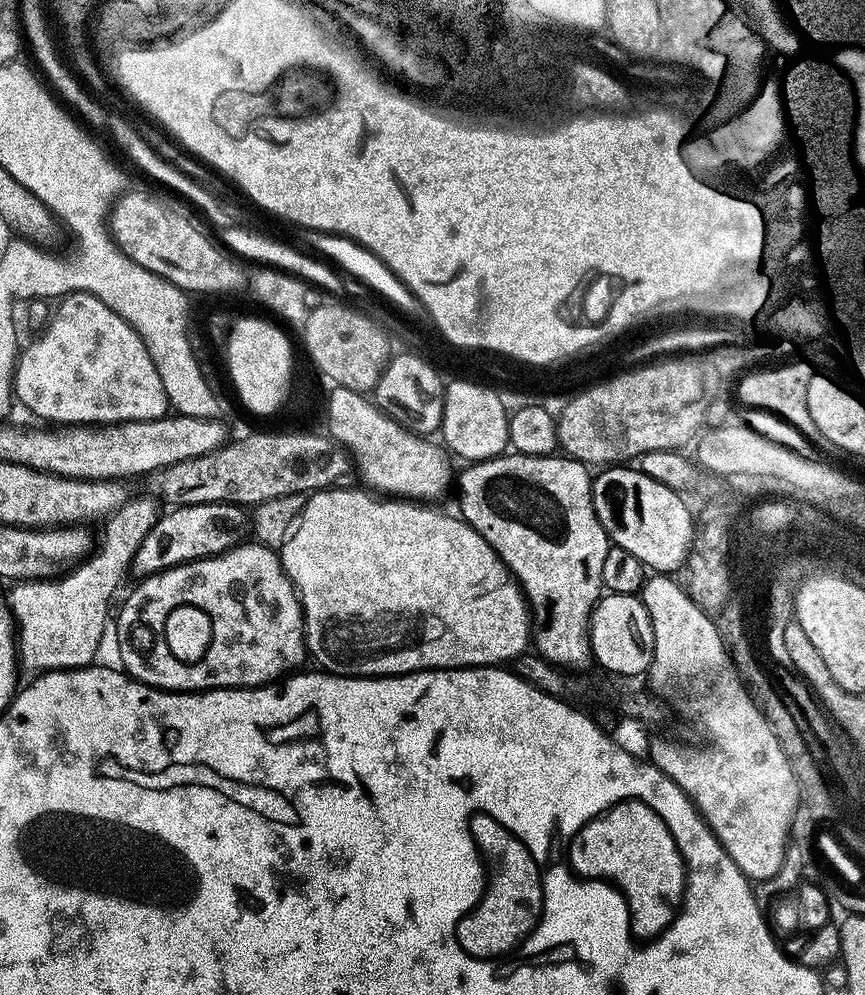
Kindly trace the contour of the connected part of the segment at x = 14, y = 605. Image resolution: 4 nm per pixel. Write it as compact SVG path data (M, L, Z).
M148 496L141 500L132 498L125 508L112 513L103 525L104 537L100 544L98 540L98 547L83 563L73 567L67 574L51 580L20 582L13 587L16 589L10 592L10 607L18 625L18 660L25 673L70 672L90 668L97 663L96 655L99 654L100 647L104 644L104 635L108 632L108 611L112 608L112 599L115 598L124 575L129 575L142 542L146 542L146 534L150 534L152 527L160 521L161 501L156 500L151 500Z

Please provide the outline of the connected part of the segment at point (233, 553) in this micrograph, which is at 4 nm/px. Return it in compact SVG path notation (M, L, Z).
M245 542L221 556L196 560L193 564L178 566L174 571L147 577L146 591L152 596L156 592L176 592L176 600L184 600L183 607L202 610L213 627L213 636L224 636L224 656L228 656L228 648L232 648L232 640L236 640L236 644L240 644L242 670L251 672L255 678L282 672L284 664L293 664L298 658L309 655L300 595L286 574L283 559L259 542Z

